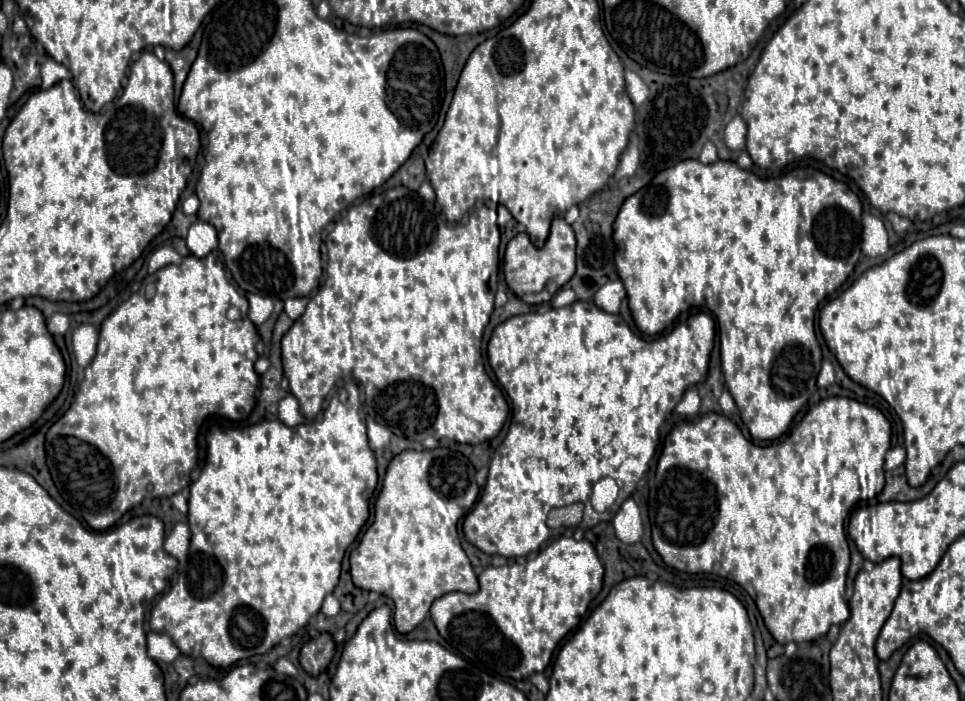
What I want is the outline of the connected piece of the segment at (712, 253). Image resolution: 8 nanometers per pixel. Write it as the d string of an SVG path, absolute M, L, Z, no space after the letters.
M684 160L672 168L656 174L654 180L650 182L650 186L642 188L640 192L630 196L622 204L618 218L614 222L614 238L620 238L614 262L616 262L618 276L626 286L628 304L630 304L634 322L642 334L656 336L656 334L664 332L668 326L672 326L672 322L682 312L688 312L692 308L710 310L719 329L721 368L725 387L732 394L732 398L738 406L738 412L742 416L742 422L748 428L750 436L754 440L770 442L770 440L778 440L790 428L794 416L806 406L808 398L816 390L816 378L818 378L820 364L822 364L822 351L816 340L816 332L814 332L816 308L822 300L826 300L830 294L834 294L846 282L846 278L850 276L850 272L854 270L854 266L860 258L860 240L862 240L860 218L862 218L860 198L844 182L838 182L814 168L798 168L798 170L784 174L782 178L760 180L752 172L740 170L736 166L736 162L718 160L714 164L702 164L698 160Z

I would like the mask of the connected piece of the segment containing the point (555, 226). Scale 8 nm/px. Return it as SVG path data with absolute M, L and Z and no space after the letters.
M556 216L552 222L550 236L542 250L534 248L526 234L518 234L508 242L506 254L504 254L504 276L510 286L510 290L528 304L544 304L550 302L550 298L556 294L558 288L562 288L576 272L576 238L572 228L564 222L562 216Z

